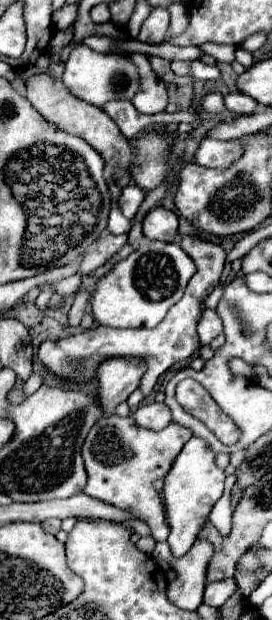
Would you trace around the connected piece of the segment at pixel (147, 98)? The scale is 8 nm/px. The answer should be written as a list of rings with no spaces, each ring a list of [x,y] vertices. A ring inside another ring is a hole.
[[[126,54],[126,56],[138,66],[138,72],[140,72],[140,78],[142,78],[142,86],[132,100],[136,110],[142,112],[142,114],[164,112],[166,104],[168,104],[166,84],[154,74],[154,70],[150,68],[150,62],[144,54]]]

